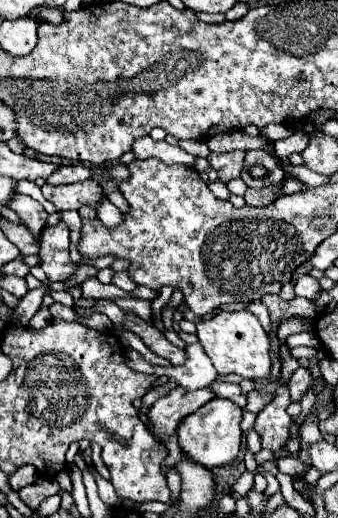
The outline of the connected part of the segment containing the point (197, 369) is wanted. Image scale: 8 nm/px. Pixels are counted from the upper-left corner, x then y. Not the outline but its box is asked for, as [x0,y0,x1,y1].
[125,343,217,391]

